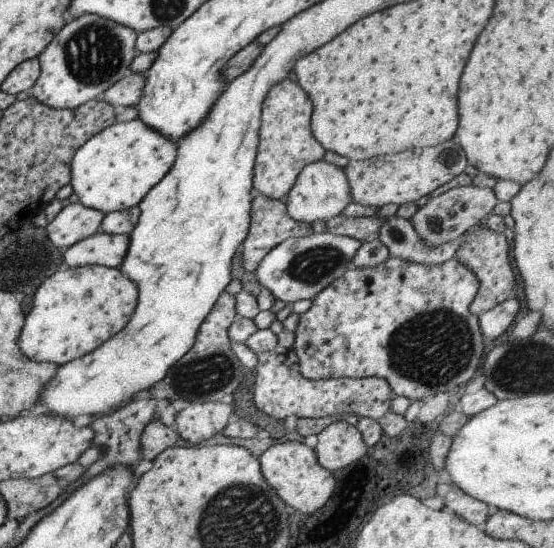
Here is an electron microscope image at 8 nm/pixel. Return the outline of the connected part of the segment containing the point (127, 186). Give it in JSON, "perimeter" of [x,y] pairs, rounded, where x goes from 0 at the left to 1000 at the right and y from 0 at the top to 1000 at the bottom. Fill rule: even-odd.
{"perimeter":[[[245,217],[208,221],[202,230],[148,259],[126,288],[126,339],[141,370],[199,389],[247,376],[271,343],[296,325],[314,292],[314,259],[292,252],[282,237],[271,237]]]}

